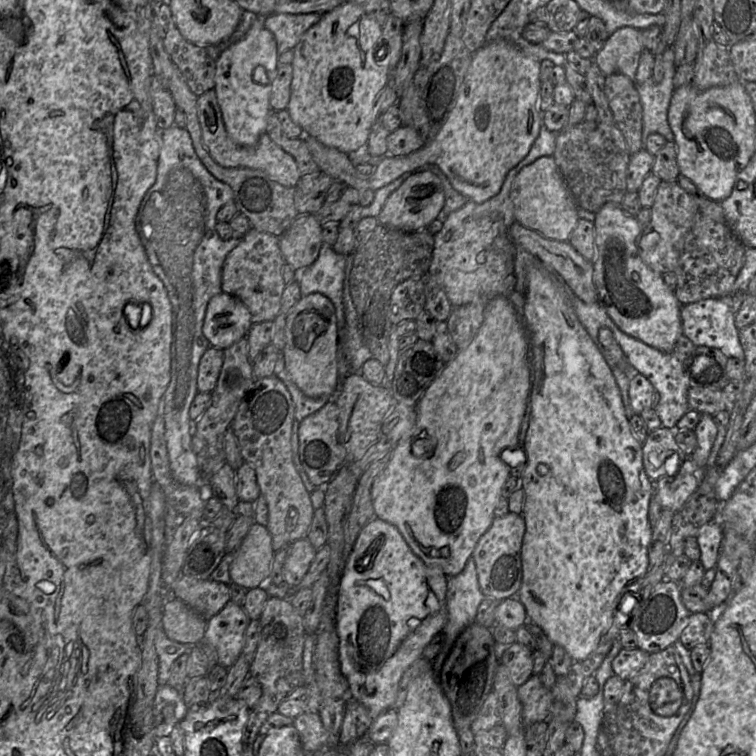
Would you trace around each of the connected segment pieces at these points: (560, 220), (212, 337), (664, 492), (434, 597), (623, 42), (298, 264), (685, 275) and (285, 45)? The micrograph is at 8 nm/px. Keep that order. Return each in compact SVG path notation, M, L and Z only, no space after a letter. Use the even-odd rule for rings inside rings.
M544 156L523 168L515 177L510 198L516 221L538 232L547 239L569 242L580 217L578 206L572 197L553 156Z
M221 292L209 300L202 331L210 346L225 350L247 337L251 326L251 314L238 298Z
M687 458L676 475L655 481L655 497L662 509L679 511L701 483L704 472Z
M374 517L360 531L340 580L336 631L339 637L339 661L349 684L349 697L364 705L372 719L392 708L402 675L421 657L431 639L442 633L447 619L447 579L438 567L427 565L414 554L394 525ZM372 545L373 549L379 550L372 556L370 566L361 566L361 559Z
M622 27L604 42L593 61L604 76L620 73L634 80L643 51L642 30Z
M314 214L299 215L279 236L279 248L286 264L303 271L318 258L323 245L323 225Z
M698 195L694 224L686 235L683 252L674 270L677 278L674 292L680 304L736 293L734 283L745 263L746 249L729 227L721 202Z
M317 12L300 14L274 13L268 16L259 17L263 18L263 24L265 28L273 34L276 40L277 51L279 55L287 50L293 50L300 41L302 35L321 19L322 14L323 13Z

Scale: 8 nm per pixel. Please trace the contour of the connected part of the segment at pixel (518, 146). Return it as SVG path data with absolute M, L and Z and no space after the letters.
M505 40L485 43L472 53L455 105L431 142L409 155L385 155L373 175L365 177L358 173L346 153L303 134L320 170L349 187L377 191L405 173L436 165L452 187L470 201L480 204L498 195L509 171L529 154L540 135L543 123L543 113L539 110L541 62Z

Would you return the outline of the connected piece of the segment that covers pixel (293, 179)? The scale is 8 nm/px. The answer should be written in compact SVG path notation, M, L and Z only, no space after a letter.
M211 89L198 97L198 119L202 131L202 139L211 157L226 168L251 168L261 170L279 184L294 188L301 178L301 173L294 158L276 145L265 132L253 146L243 146L232 141L226 131L221 108L216 92Z

